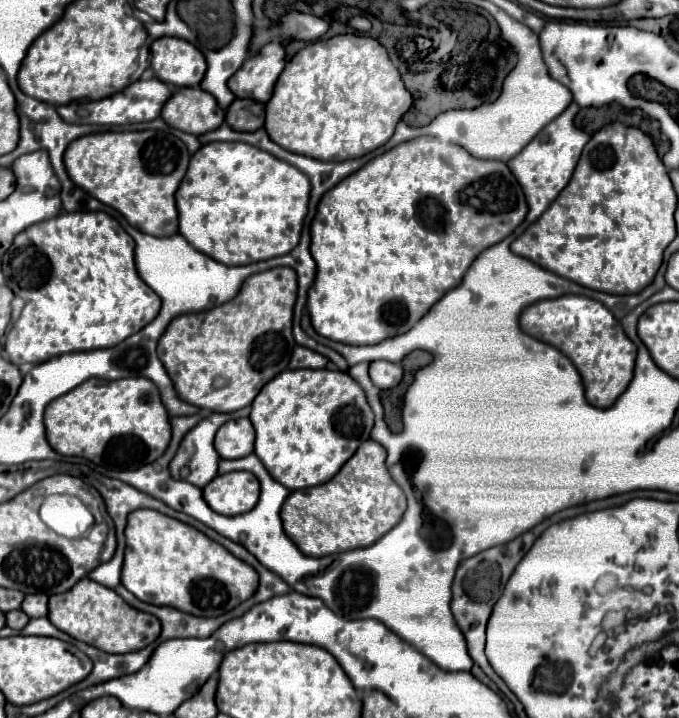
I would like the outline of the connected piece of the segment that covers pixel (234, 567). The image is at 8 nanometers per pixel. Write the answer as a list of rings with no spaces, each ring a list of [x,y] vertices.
[[[134,510],[124,530],[126,552],[120,582],[136,598],[172,606],[196,616],[220,616],[244,602],[258,584],[252,566],[238,560],[224,546],[176,518],[156,510]]]

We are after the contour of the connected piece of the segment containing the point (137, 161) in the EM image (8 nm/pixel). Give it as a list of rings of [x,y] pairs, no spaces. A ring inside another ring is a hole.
[[[158,130],[86,134],[76,138],[64,152],[66,172],[76,186],[118,210],[140,232],[152,236],[172,236],[178,232],[174,192],[184,178],[188,160],[186,144]]]

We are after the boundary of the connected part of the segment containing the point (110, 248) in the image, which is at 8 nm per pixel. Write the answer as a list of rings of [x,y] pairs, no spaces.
[[[62,212],[62,214],[54,216],[52,220],[44,220],[40,224],[32,224],[30,228],[26,228],[24,232],[20,232],[14,238],[12,248],[8,248],[8,252],[4,254],[4,258],[2,258],[2,272],[6,276],[8,288],[26,302],[24,308],[22,308],[20,318],[14,322],[12,330],[6,336],[6,342],[4,342],[4,350],[6,350],[8,358],[10,358],[10,362],[16,364],[16,366],[24,364],[24,362],[40,364],[40,362],[44,362],[44,360],[48,360],[52,356],[66,354],[66,352],[80,352],[80,350],[96,350],[96,348],[116,346],[118,342],[126,340],[128,336],[132,336],[140,328],[144,328],[150,320],[154,320],[158,310],[160,310],[158,294],[150,286],[146,286],[142,282],[142,278],[138,276],[138,272],[136,272],[136,266],[134,266],[134,240],[124,232],[124,228],[118,224],[118,220],[114,220],[106,212]]]

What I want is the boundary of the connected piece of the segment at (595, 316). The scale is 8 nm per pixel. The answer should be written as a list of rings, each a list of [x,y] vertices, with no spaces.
[[[564,294],[550,300],[538,300],[522,310],[520,328],[526,334],[558,348],[572,360],[572,364],[582,376],[586,400],[596,408],[612,406],[632,380],[636,346],[630,342],[620,322],[602,302],[578,294]]]

